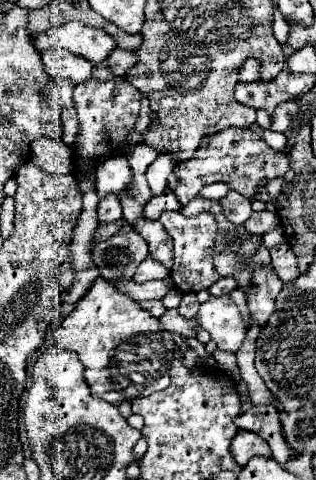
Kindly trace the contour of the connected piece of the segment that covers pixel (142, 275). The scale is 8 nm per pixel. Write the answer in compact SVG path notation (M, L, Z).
M147 256L141 262L141 266L137 268L137 272L133 276L133 282L145 284L145 282L151 282L151 280L165 280L167 276L169 276L169 270L163 264L159 264L159 262L155 262L153 258Z

